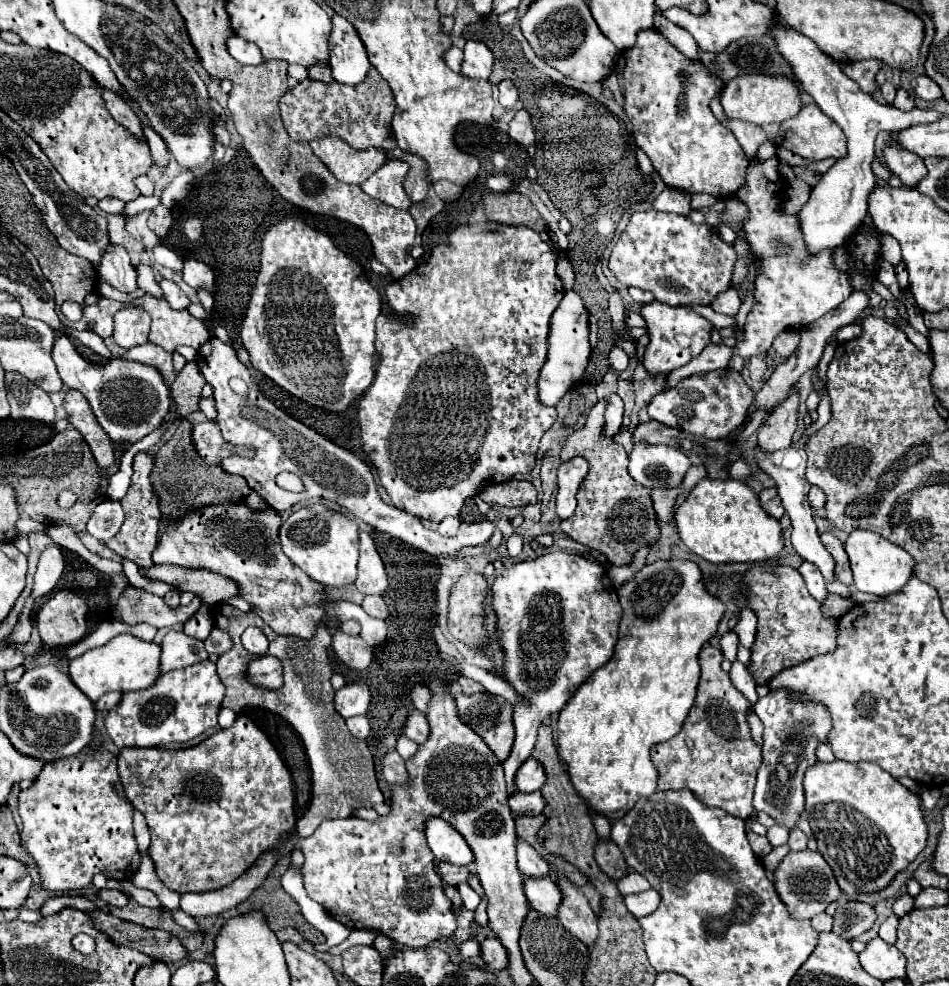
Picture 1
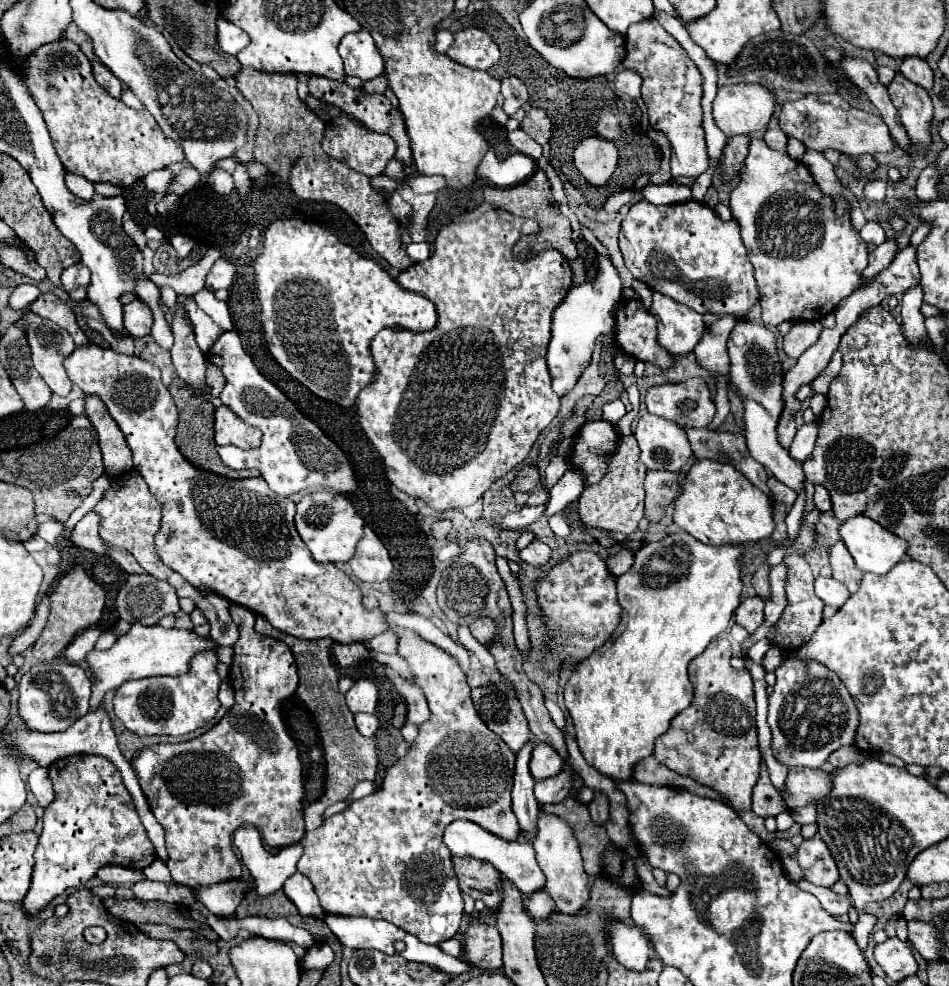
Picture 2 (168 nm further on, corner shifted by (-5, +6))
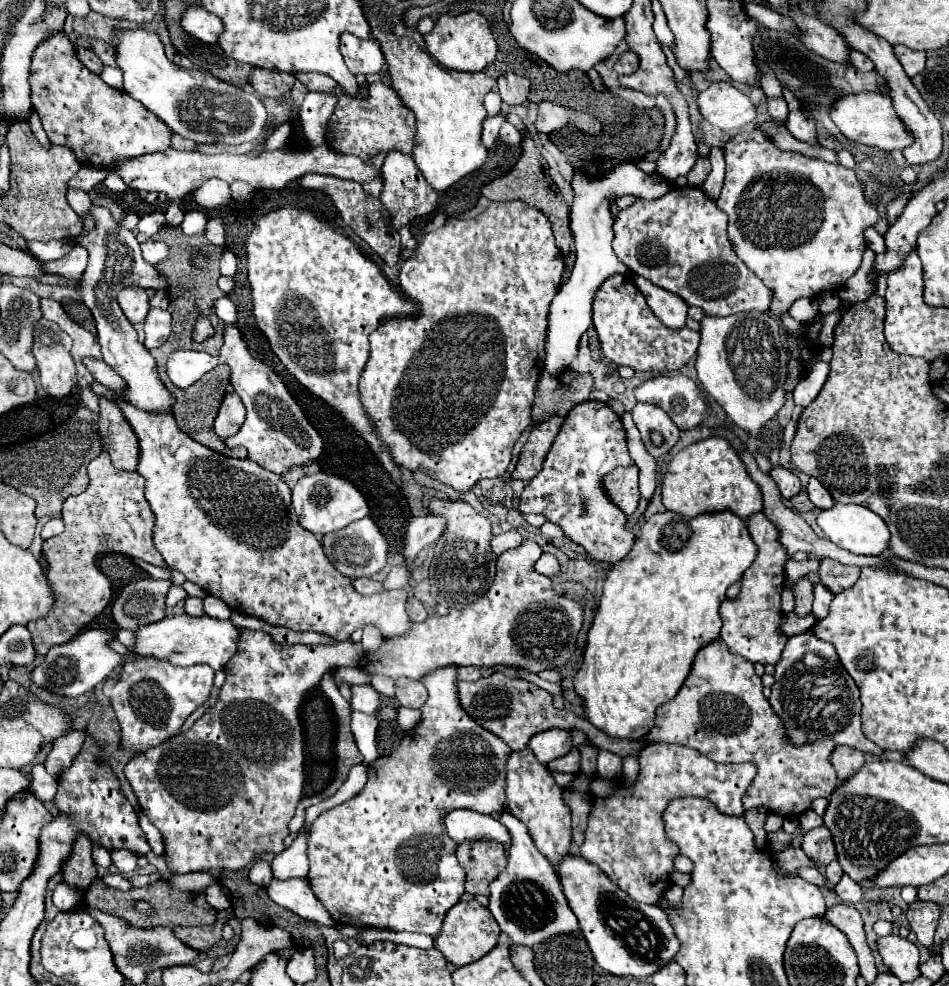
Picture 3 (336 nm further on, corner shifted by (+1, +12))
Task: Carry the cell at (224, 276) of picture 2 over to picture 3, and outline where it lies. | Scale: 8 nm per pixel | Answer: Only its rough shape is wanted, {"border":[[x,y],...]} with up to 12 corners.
{"border":[[230,250],[220,256],[220,274],[234,276],[236,256]]}

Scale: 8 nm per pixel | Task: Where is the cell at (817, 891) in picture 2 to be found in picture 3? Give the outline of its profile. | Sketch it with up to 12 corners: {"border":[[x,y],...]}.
{"border":[[848,876],[832,890],[844,904],[856,904],[864,894]]}

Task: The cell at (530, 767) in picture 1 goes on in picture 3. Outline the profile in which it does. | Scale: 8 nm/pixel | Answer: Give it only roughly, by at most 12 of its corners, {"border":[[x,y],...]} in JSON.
{"border":[[546,730],[530,738],[528,748],[540,764],[568,750],[566,730]]}

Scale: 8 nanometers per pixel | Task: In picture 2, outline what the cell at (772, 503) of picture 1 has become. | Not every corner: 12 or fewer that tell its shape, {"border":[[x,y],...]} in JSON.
{"border":[[774,476],[768,478],[776,502],[794,504],[796,492]]}

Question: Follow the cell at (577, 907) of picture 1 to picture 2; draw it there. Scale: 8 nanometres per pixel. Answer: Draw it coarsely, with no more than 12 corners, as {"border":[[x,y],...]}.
{"border":[[540,810],[532,844],[558,912],[590,898],[572,826]]}

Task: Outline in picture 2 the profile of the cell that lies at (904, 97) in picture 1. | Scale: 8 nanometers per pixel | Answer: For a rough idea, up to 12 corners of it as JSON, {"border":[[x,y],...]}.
{"border":[[896,72],[888,94],[908,132],[908,154],[932,146],[932,100]]}

